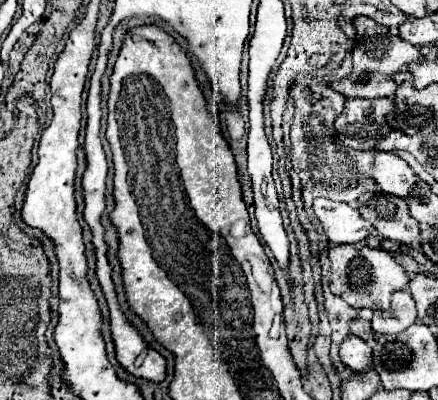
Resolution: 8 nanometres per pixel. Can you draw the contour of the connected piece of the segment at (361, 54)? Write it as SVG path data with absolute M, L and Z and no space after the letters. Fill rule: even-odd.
M358 16L356 22L356 44L354 44L354 70L350 78L332 82L330 86L346 98L394 98L398 84L394 82L396 72L404 72L412 60L420 60L420 48L400 40L396 32L376 24L372 18Z

